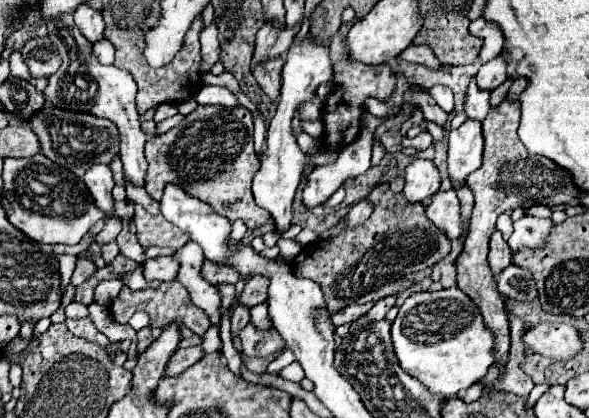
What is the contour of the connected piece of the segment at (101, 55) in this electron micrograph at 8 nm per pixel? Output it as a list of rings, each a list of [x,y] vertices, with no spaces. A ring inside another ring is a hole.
[[[100,40],[98,44],[94,44],[94,56],[102,64],[112,64],[114,62],[114,46],[108,40]]]

